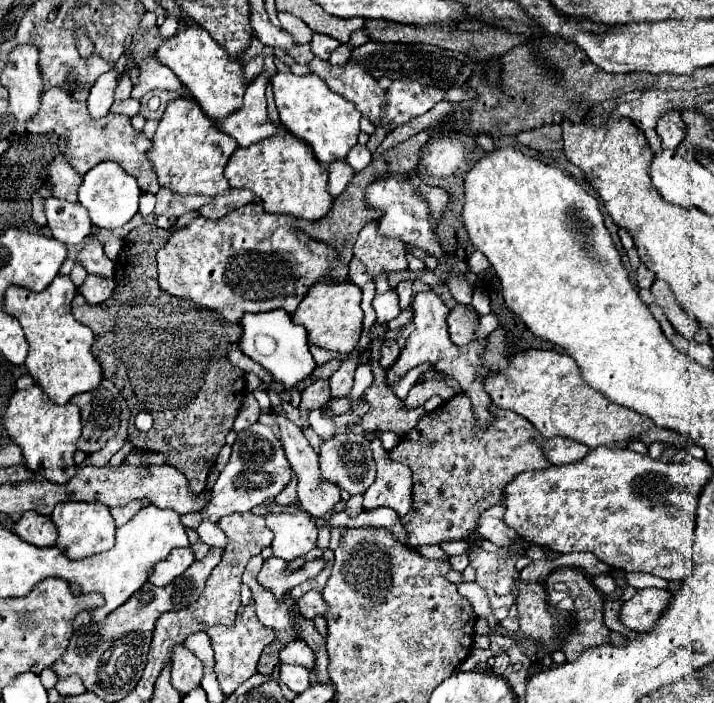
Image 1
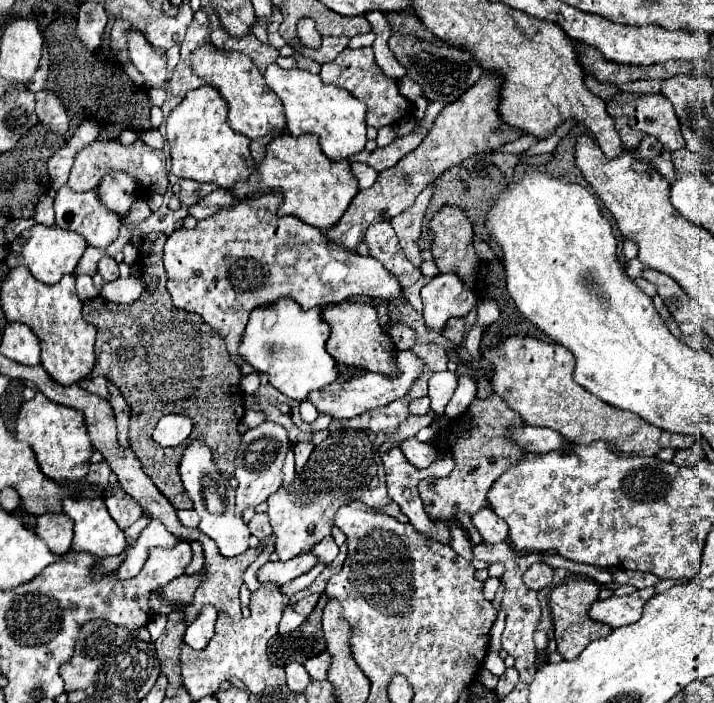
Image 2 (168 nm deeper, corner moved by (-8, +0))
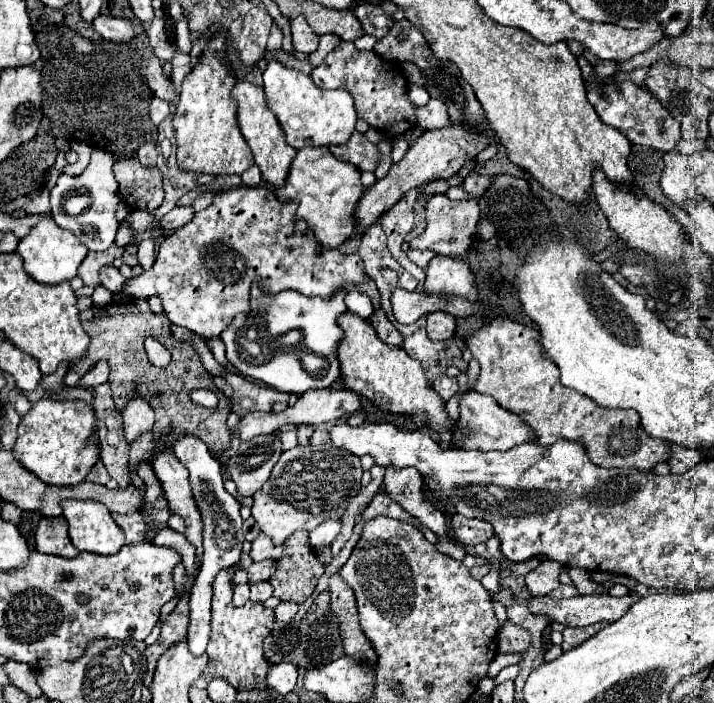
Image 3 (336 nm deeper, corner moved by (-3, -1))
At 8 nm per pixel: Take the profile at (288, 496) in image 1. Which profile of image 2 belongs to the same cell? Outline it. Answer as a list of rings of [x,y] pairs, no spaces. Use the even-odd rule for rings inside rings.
[[[302,442],[294,446],[294,456],[296,456],[296,470],[304,470],[304,466],[308,464],[310,452],[312,452],[312,444],[310,442]]]

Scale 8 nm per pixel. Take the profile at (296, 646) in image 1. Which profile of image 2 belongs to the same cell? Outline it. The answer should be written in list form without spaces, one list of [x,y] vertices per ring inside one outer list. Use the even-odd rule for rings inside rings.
[[[322,652],[318,656],[312,656],[304,662],[308,674],[314,678],[314,680],[324,680],[326,678],[326,672],[328,672],[328,664],[330,664],[330,656],[328,652]]]

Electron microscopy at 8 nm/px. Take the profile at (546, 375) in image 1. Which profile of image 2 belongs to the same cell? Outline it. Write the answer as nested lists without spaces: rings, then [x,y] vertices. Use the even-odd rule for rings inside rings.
[[[512,336],[500,342],[500,346],[486,350],[484,358],[494,366],[494,376],[490,378],[492,390],[504,398],[526,424],[552,428],[572,444],[592,444],[592,440],[604,440],[616,452],[656,456],[662,448],[682,450],[696,442],[696,436],[682,436],[656,428],[644,422],[638,414],[614,408],[578,386],[572,380],[574,356],[560,344],[550,344],[528,336]]]

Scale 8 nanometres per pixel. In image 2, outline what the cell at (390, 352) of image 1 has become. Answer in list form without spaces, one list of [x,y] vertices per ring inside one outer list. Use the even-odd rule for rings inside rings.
[[[396,324],[396,326],[388,328],[388,334],[392,336],[396,350],[410,350],[414,344],[414,330],[408,326]]]

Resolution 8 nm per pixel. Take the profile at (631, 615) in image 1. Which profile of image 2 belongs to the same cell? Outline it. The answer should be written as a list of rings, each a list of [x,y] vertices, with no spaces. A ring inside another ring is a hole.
[[[642,588],[636,590],[630,596],[612,596],[608,600],[596,600],[590,608],[590,618],[602,624],[608,624],[612,628],[626,626],[636,622],[642,616],[644,604],[656,594],[654,588]]]

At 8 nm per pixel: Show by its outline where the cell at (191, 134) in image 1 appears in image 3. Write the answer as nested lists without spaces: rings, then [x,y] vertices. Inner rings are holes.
[[[217,33],[207,41],[207,47],[199,63],[183,79],[179,105],[173,115],[173,127],[177,131],[177,161],[183,169],[203,171],[215,177],[241,175],[253,165],[253,153],[237,125],[237,103],[231,97],[237,79],[227,63],[225,33]]]

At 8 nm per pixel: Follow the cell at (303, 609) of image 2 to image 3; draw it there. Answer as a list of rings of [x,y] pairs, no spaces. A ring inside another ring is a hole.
[[[279,603],[273,613],[275,613],[275,621],[291,621],[297,613],[297,603]]]

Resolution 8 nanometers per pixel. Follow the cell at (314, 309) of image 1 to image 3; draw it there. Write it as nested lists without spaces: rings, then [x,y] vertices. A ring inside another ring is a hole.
[[[345,313],[343,317],[339,317],[339,327],[345,333],[339,345],[339,361],[341,361],[341,375],[345,389],[367,397],[377,409],[387,413],[397,413],[407,417],[425,413],[423,421],[427,427],[431,427],[437,433],[451,431],[453,435],[457,435],[457,423],[451,423],[445,411],[445,401],[427,383],[425,369],[421,367],[419,361],[409,357],[401,347],[383,343],[377,337],[371,323],[353,313]]]

